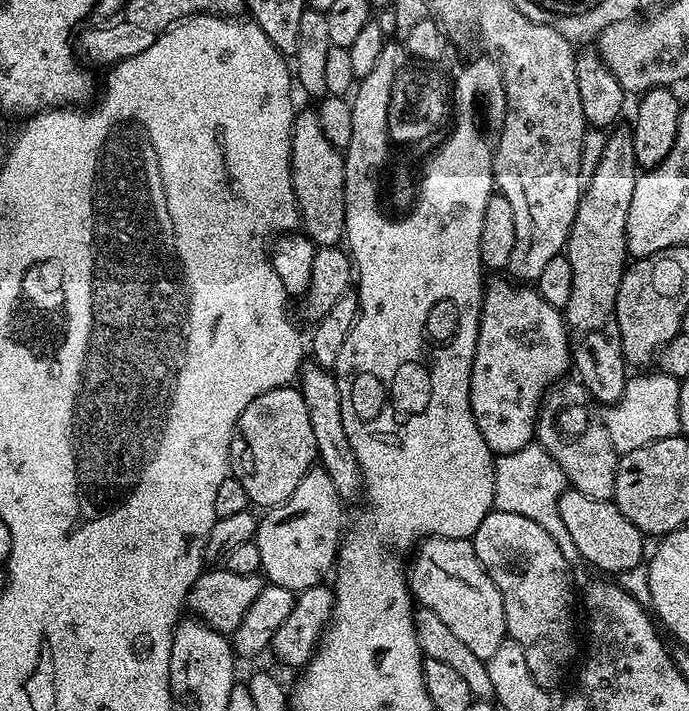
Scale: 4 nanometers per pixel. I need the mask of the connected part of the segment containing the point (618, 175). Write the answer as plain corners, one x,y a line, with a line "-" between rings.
620,127
611,129
602,158
587,177
580,197
566,245
574,286
570,290
570,302
562,309
568,326
571,367
580,375
578,380
583,391
589,392
603,406
617,404
630,379
630,368
622,350
622,334
618,330
616,303
618,286
630,260
626,246
626,214
630,214
630,198
634,198
638,165
634,158
632,129

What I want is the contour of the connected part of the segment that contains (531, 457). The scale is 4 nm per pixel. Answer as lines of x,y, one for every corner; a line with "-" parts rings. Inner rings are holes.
539,443
527,444
522,450
496,456
494,463
494,508
497,512
522,514
538,526
548,528
548,504
559,505
560,495
569,487
562,466

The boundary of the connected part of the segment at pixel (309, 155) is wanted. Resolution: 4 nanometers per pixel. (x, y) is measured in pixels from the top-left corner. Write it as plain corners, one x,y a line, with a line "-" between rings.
311,107
299,109
292,118
292,181
303,235
322,248
339,245
346,236
344,154
322,134
322,122

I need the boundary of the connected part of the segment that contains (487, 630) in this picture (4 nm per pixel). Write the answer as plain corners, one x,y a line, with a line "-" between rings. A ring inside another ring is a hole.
429,536
419,541
414,555
406,572
413,597
423,607
434,610
461,642
466,642
480,660
487,662
508,636
506,610
498,586
494,586
482,562
478,562
471,539

